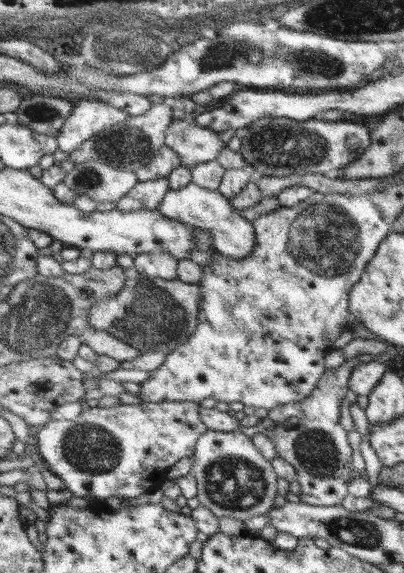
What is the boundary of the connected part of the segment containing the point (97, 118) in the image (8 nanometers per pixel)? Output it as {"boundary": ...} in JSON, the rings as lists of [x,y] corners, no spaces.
{"boundary":[[[84,97],[75,103],[73,115],[56,137],[59,149],[70,155],[79,150],[87,140],[97,138],[103,130],[127,121],[127,117],[131,117],[129,112],[123,112],[117,106]]]}

